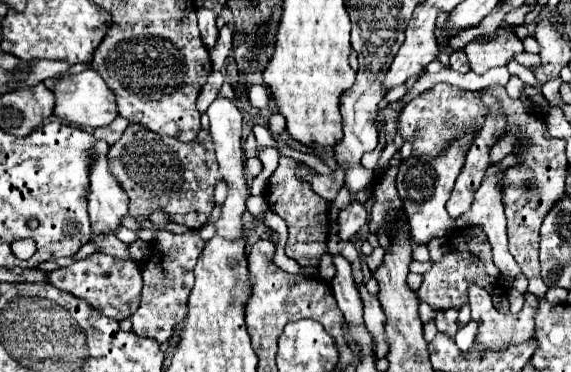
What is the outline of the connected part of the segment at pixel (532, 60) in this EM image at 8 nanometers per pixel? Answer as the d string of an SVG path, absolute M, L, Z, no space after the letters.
M516 53L514 55L514 59L520 63L520 65L524 65L524 67L528 67L528 69L532 69L532 67L536 67L536 65L540 65L540 57L538 55L534 55L534 53Z

